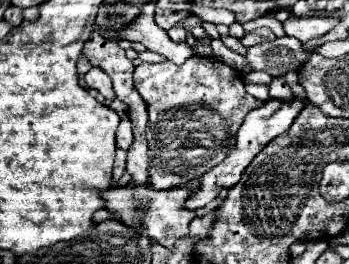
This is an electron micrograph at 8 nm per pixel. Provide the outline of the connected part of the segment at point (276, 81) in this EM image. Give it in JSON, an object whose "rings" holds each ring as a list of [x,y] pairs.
{"rings":[[[272,78],[272,82],[270,82],[270,97],[277,99],[285,99],[285,100],[293,100],[294,96],[290,88],[288,88],[288,84],[286,84],[286,80],[284,78]]]}

